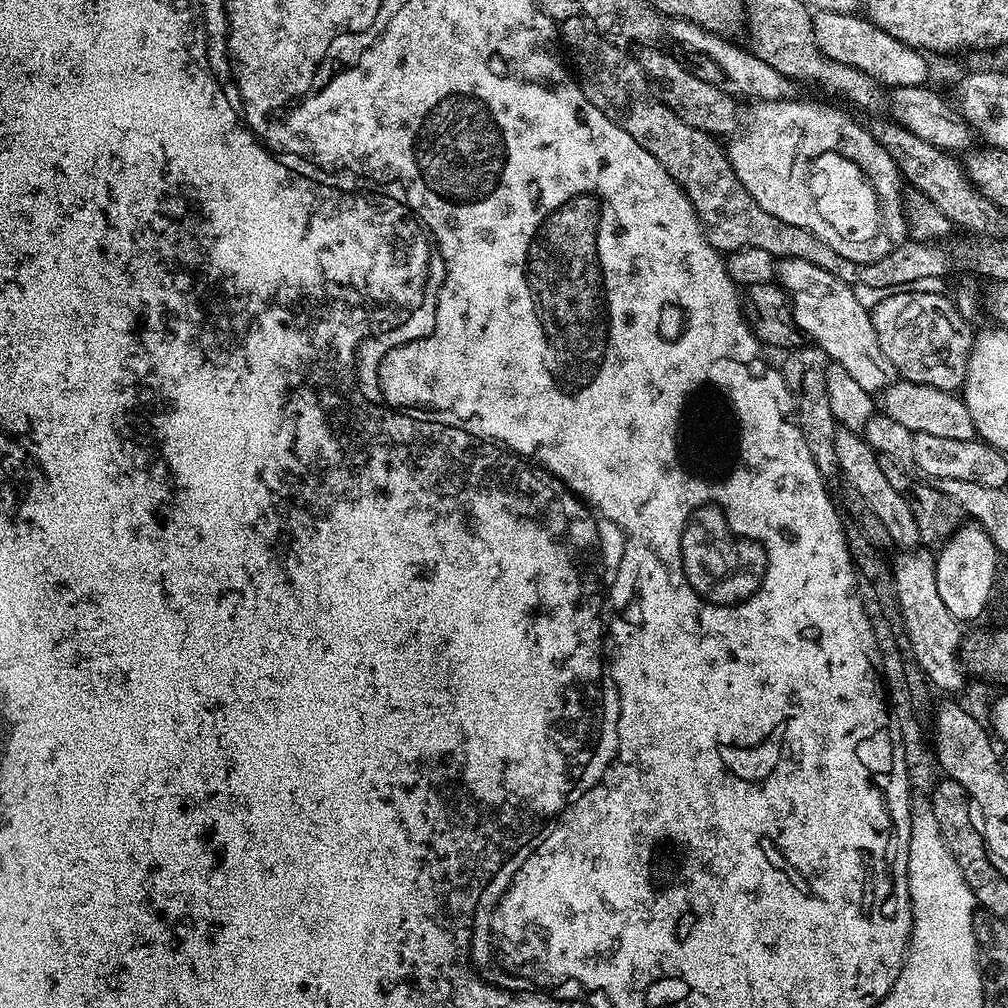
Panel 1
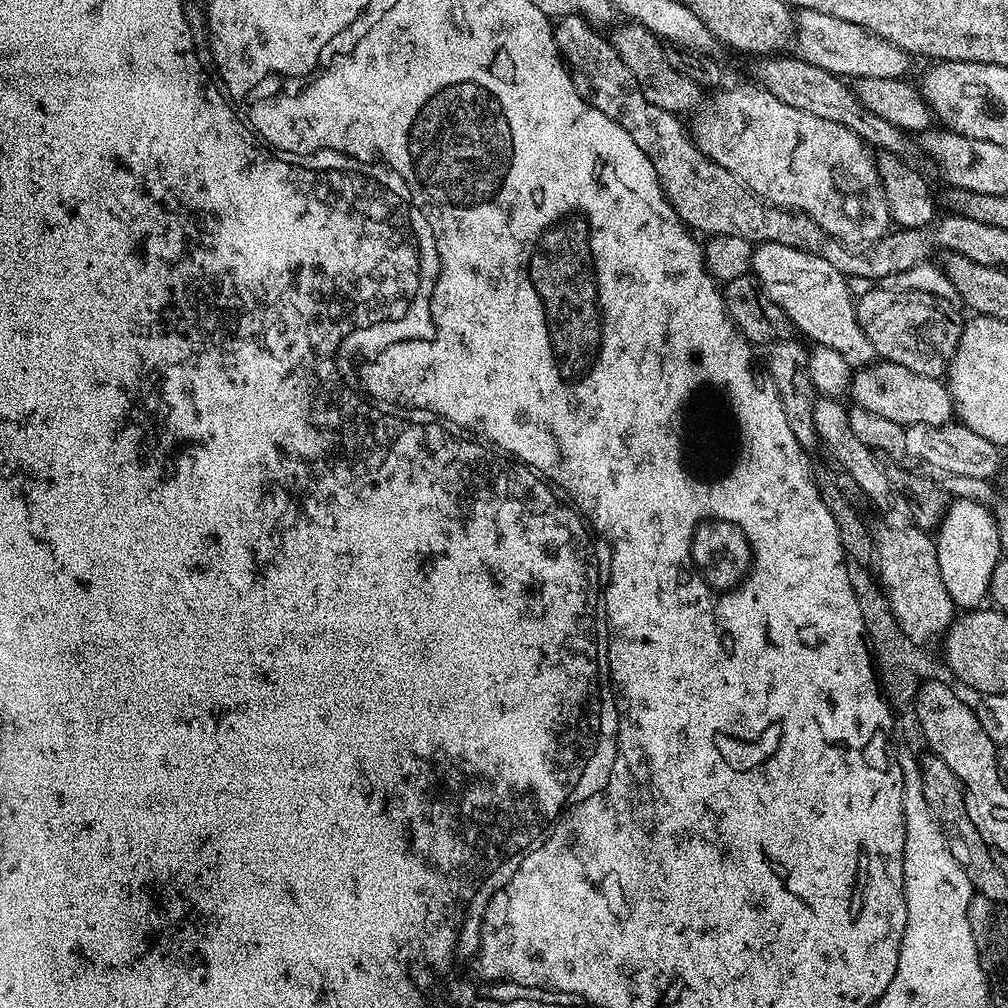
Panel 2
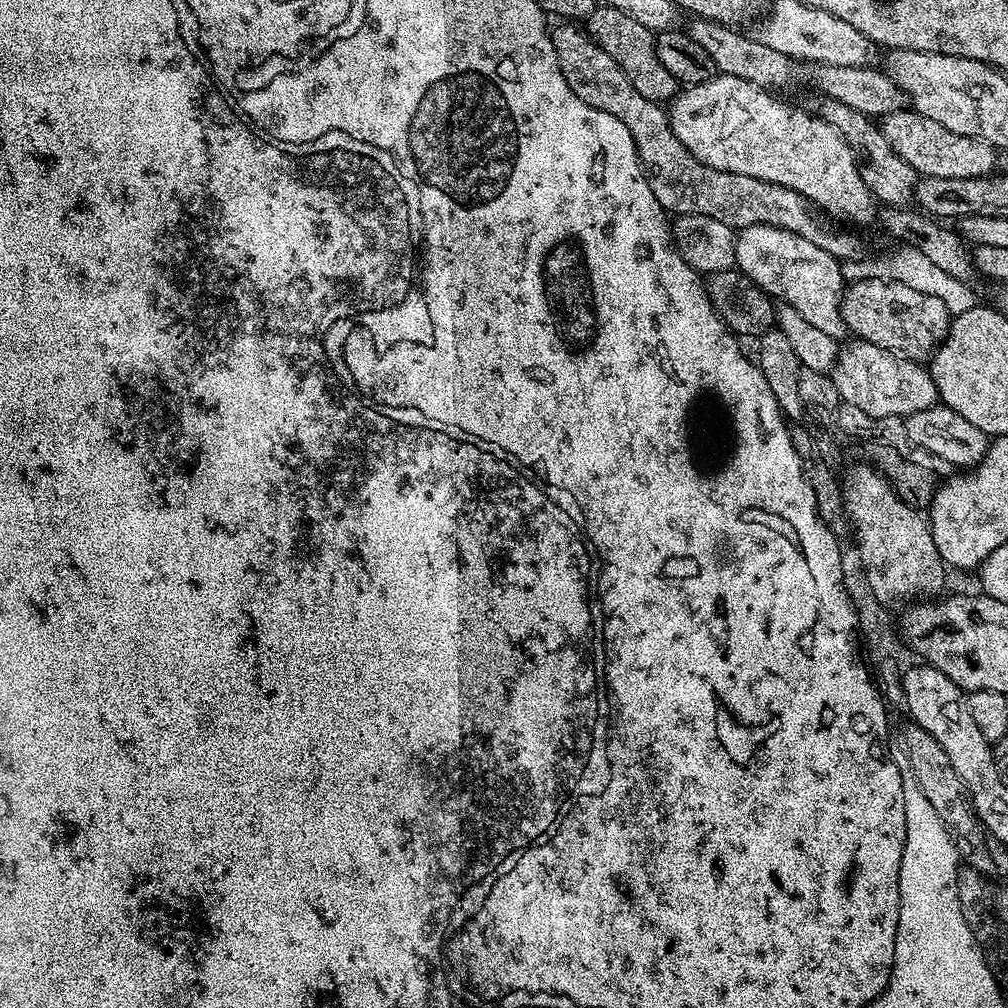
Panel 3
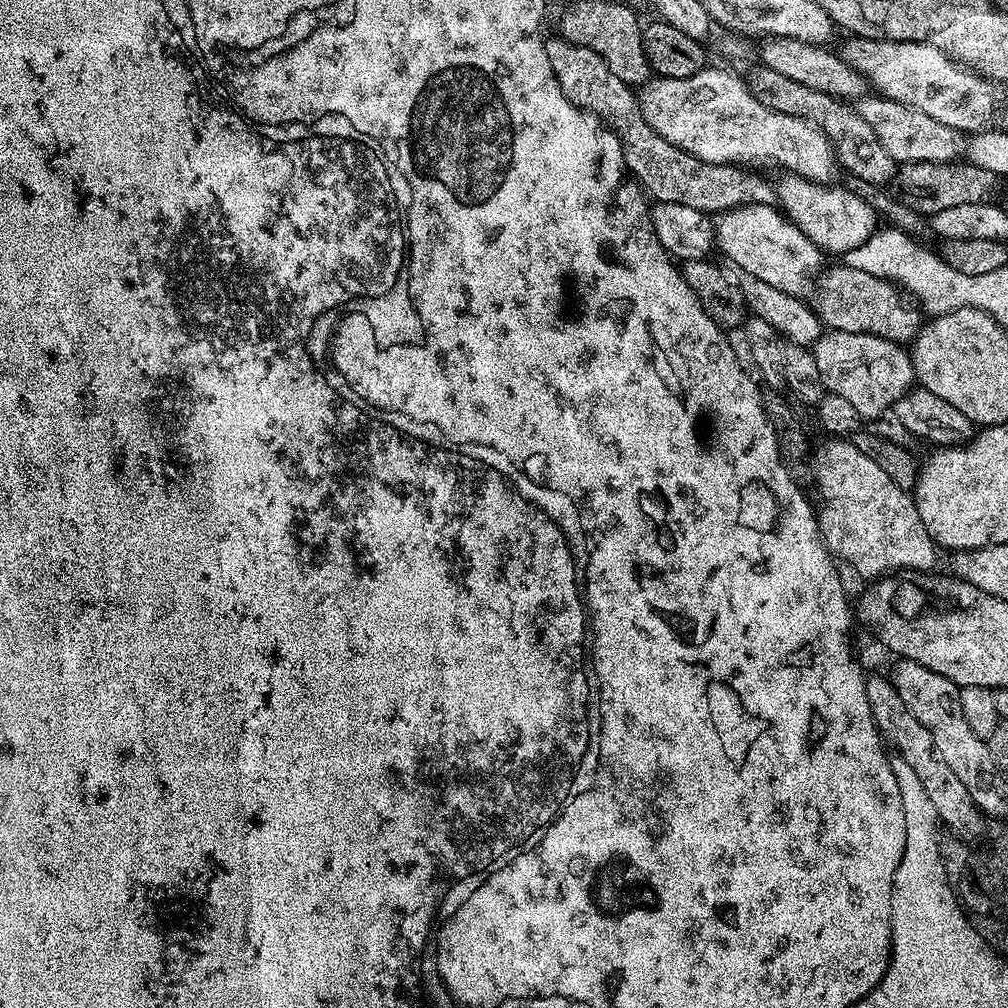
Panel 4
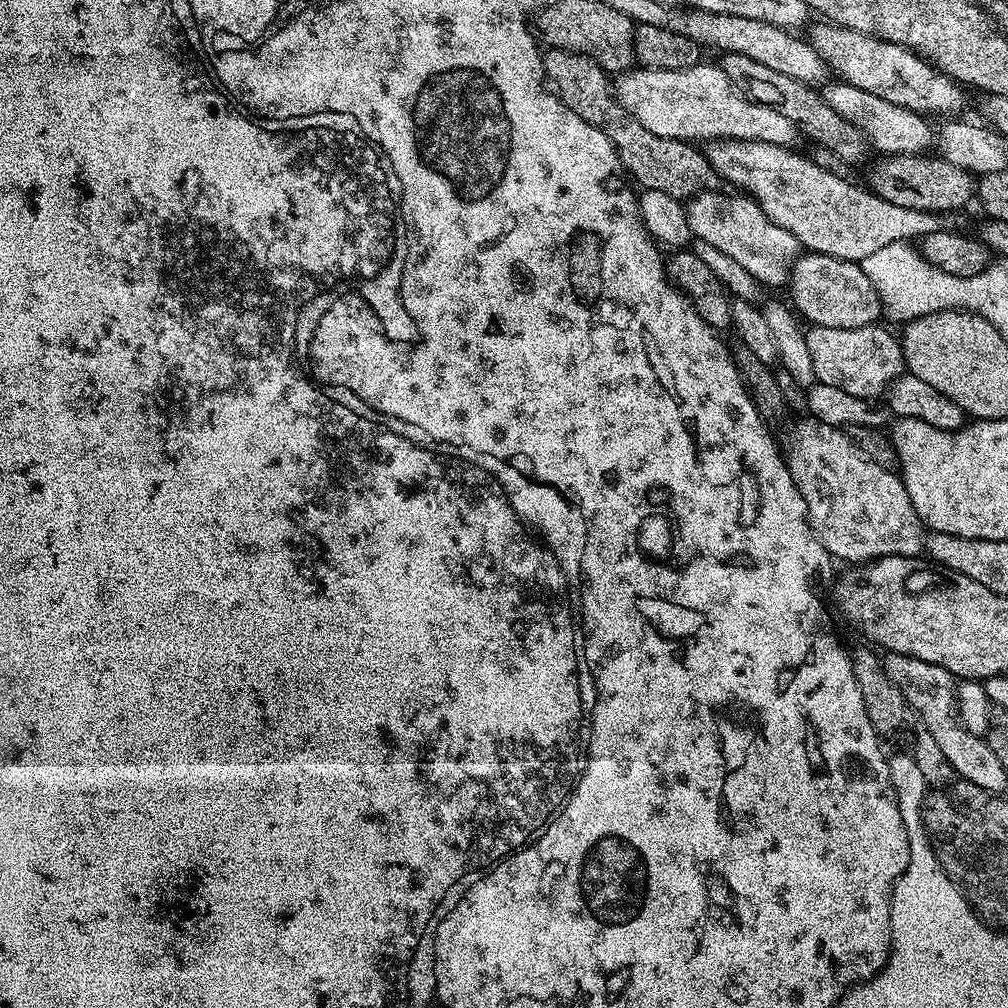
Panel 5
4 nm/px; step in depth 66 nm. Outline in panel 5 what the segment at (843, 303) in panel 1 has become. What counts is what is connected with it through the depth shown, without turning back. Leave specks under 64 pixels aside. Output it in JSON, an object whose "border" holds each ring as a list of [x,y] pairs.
{"border":[[[709,190],[699,192],[687,201],[693,237],[734,258],[761,286],[769,284],[772,288],[780,288],[784,284],[785,287],[792,275],[792,266],[801,255],[802,246],[790,230],[782,230],[782,226],[772,221],[755,200],[744,194],[732,195],[736,196],[723,196],[720,190]]]}

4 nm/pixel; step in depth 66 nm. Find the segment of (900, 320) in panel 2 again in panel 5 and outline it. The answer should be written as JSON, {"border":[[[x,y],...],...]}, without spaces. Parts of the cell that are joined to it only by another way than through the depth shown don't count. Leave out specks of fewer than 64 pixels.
{"border":[[[808,252],[797,256],[792,266],[790,289],[795,311],[809,325],[830,326],[838,330],[862,328],[876,324],[882,316],[880,292],[854,260],[839,260],[821,252]]]}

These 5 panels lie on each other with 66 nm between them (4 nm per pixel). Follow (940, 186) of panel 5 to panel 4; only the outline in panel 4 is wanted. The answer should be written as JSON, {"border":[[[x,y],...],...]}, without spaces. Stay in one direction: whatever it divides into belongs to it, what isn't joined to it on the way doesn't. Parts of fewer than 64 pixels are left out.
{"border":[[[971,162],[950,164],[905,164],[898,172],[899,195],[910,210],[918,211],[930,218],[938,210],[954,210],[954,206],[967,206],[972,202],[985,203],[993,199],[998,177],[993,172],[982,170]]]}

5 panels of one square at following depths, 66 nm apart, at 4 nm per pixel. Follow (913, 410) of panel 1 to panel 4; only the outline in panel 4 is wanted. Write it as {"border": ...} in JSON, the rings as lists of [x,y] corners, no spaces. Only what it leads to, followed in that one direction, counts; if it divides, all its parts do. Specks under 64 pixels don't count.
{"border":[[[828,330],[814,345],[814,353],[825,389],[833,396],[846,398],[862,418],[880,416],[887,408],[895,409],[916,380],[909,349],[874,334]]]}

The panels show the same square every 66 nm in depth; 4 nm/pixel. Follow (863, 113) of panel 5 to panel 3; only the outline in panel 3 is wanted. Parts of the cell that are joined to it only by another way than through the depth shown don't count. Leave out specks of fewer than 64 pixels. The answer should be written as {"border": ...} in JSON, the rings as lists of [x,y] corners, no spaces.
{"border":[[[895,112],[883,117],[879,126],[886,142],[890,142],[892,149],[903,160],[910,162],[918,174],[936,178],[978,178],[993,175],[997,171],[998,152],[991,144],[966,134],[954,134],[954,130],[946,130],[946,126],[934,122],[934,118],[926,118],[921,112]]]}

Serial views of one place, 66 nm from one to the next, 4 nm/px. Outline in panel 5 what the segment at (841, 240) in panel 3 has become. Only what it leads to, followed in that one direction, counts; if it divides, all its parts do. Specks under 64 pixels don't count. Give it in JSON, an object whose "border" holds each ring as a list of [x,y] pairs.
{"border":[[[548,48],[543,57],[547,83],[560,97],[560,101],[570,106],[570,110],[574,110],[578,118],[586,118],[590,126],[598,126],[598,130],[602,130],[602,134],[610,138],[625,173],[637,185],[640,183],[641,189],[660,190],[684,202],[699,192],[717,187],[718,177],[710,166],[707,155],[701,149],[699,152],[696,149],[699,147],[691,143],[650,134],[650,130],[646,130],[646,126],[642,126],[638,118],[634,118],[620,105],[609,73],[594,58],[561,48]]]}

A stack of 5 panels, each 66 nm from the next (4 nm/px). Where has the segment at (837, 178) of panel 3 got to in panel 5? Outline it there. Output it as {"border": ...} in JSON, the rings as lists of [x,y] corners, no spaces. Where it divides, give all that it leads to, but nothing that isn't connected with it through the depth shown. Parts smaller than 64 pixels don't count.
{"border":[[[643,66],[633,67],[631,70],[623,73],[623,75],[615,81],[614,91],[616,93],[616,98],[629,114],[634,118],[638,118],[638,122],[642,122],[642,126],[646,126],[646,130],[650,130],[650,134],[658,134],[662,138],[682,140],[685,142],[700,142],[696,140],[704,140],[703,142],[715,142],[718,140],[757,140],[758,143],[782,144],[785,146],[794,145],[793,143],[798,139],[796,128],[790,122],[790,118],[782,118],[779,108],[771,108],[765,104],[747,100],[746,97],[744,97],[743,94],[730,82],[730,78],[726,78],[726,74],[719,68],[719,66],[712,66],[712,68],[704,67],[705,66],[697,66],[678,72],[675,72],[674,70],[654,70],[653,68],[646,68]]]}

